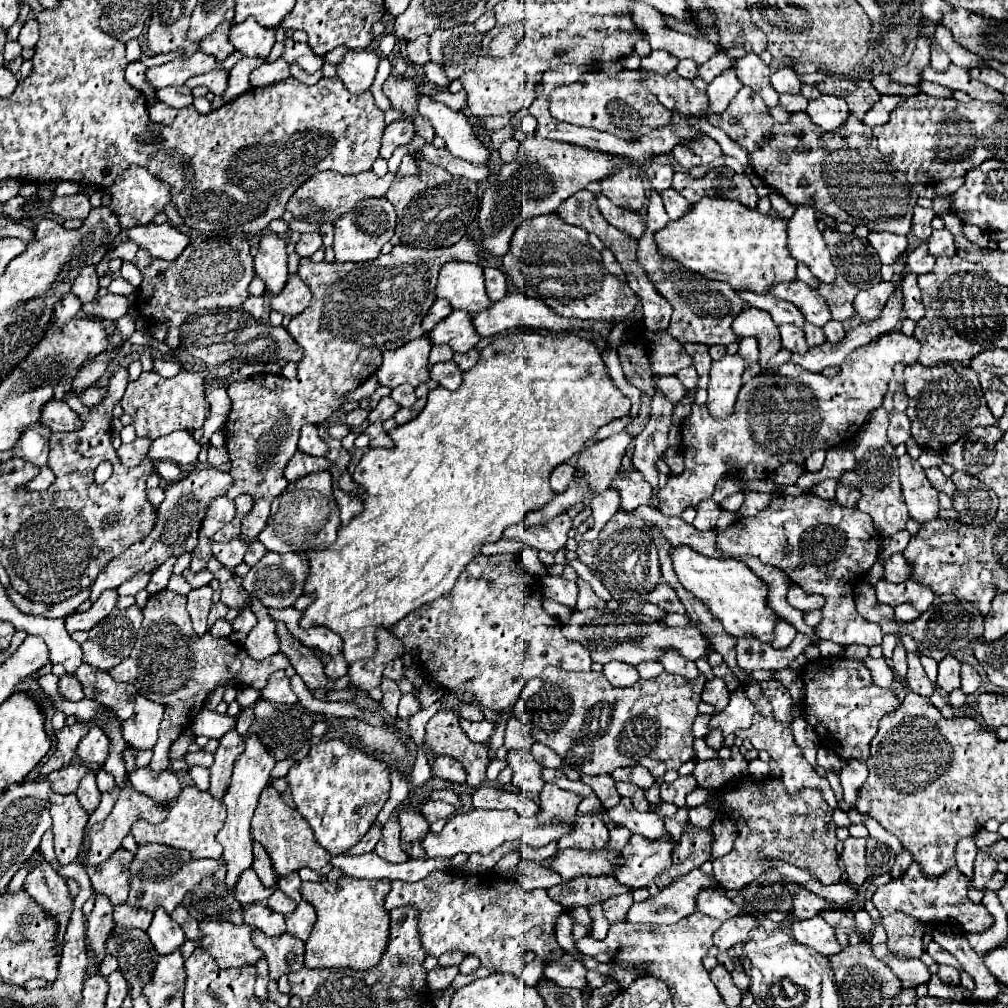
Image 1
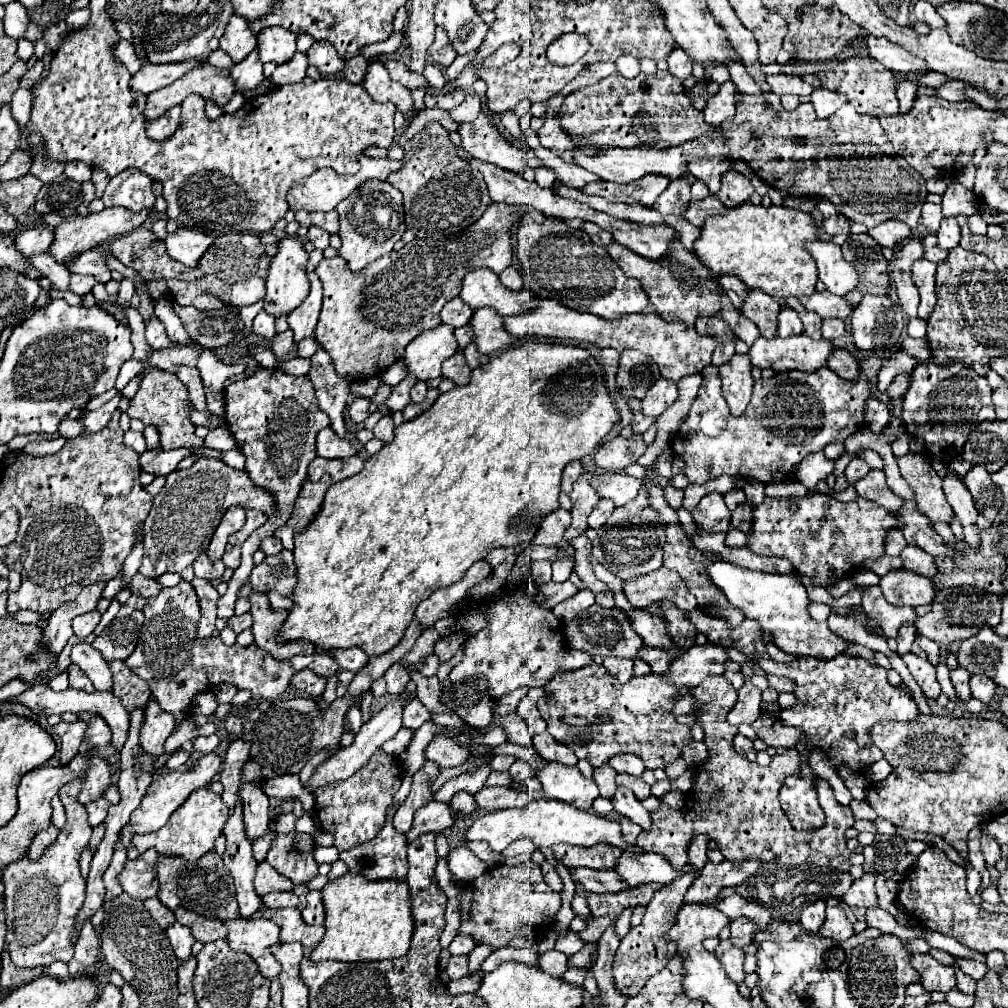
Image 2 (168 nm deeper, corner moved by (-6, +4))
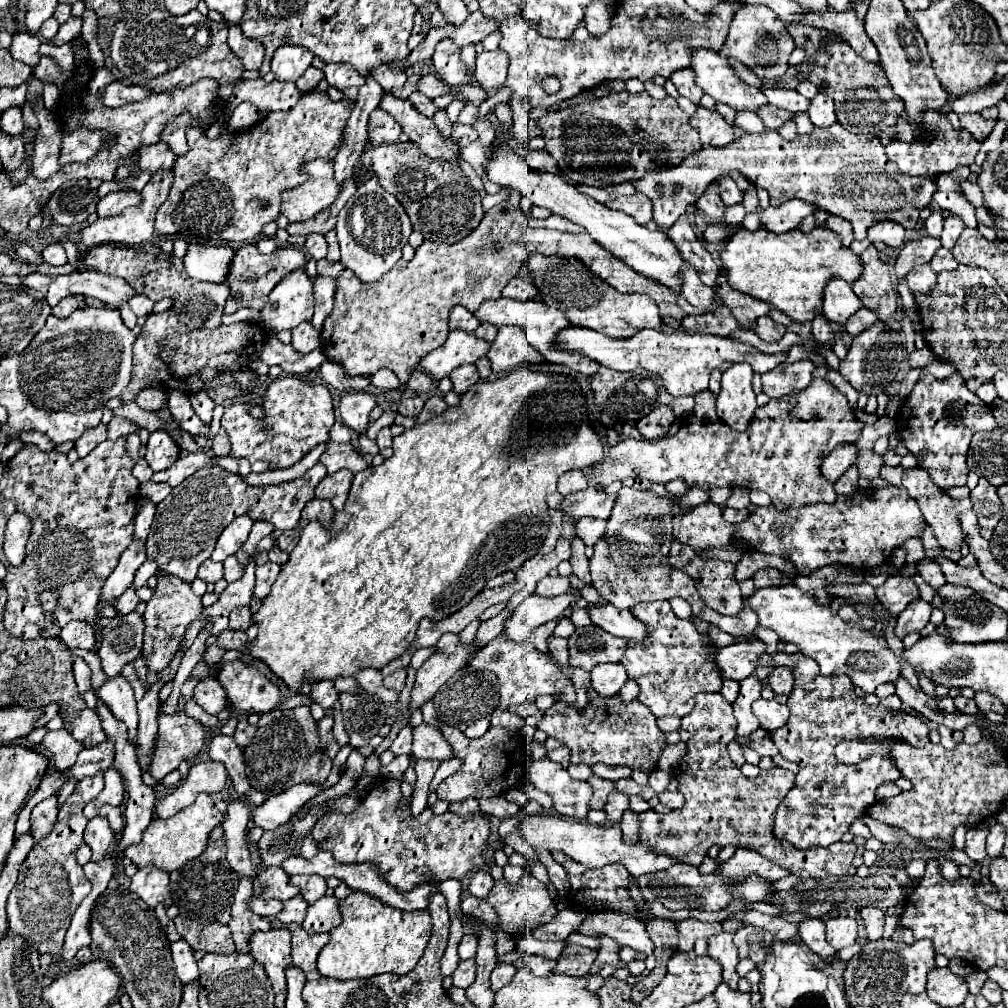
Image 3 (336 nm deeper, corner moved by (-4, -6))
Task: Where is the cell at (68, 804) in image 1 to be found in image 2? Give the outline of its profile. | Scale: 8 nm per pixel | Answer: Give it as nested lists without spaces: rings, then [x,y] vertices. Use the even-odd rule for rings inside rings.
[[[72,780],[64,784],[58,790],[58,796],[66,808],[66,826],[54,840],[54,844],[44,852],[44,856],[38,862],[32,860],[18,860],[18,864],[10,864],[2,876],[2,884],[6,886],[4,892],[4,914],[6,914],[6,948],[10,952],[12,964],[18,968],[48,968],[52,962],[68,962],[74,956],[74,944],[72,944],[72,932],[76,930],[76,914],[84,904],[84,890],[86,880],[80,876],[80,854],[88,846],[92,826],[88,824],[88,812],[86,806],[78,802],[80,792],[80,780]]]

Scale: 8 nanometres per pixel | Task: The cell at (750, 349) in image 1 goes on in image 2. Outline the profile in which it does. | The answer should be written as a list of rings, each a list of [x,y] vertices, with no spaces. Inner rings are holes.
[[[800,334],[800,336],[790,336],[786,340],[778,336],[774,340],[764,340],[760,336],[750,346],[748,354],[752,358],[752,364],[758,368],[774,368],[778,372],[786,370],[814,372],[826,366],[832,352],[834,344],[830,340],[822,338],[816,342],[806,334]]]

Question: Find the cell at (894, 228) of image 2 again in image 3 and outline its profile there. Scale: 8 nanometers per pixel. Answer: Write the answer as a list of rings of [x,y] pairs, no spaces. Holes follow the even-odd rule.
[[[884,220],[884,222],[876,222],[868,228],[868,238],[872,242],[884,242],[890,248],[900,248],[904,244],[904,234],[906,230],[892,220]]]

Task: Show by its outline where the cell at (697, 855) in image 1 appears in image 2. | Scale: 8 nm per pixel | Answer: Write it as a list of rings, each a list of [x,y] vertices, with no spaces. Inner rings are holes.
[[[688,864],[688,868],[690,868],[690,872],[684,872],[684,876],[680,876],[674,882],[670,882],[670,884],[662,886],[660,890],[656,890],[654,898],[646,906],[646,914],[644,914],[642,924],[632,928],[622,938],[622,942],[620,942],[618,950],[616,950],[616,956],[614,956],[614,982],[616,982],[616,988],[622,994],[636,996],[642,990],[642,986],[646,984],[646,980],[650,976],[658,974],[660,970],[664,970],[664,966],[676,956],[674,944],[670,944],[668,940],[662,940],[662,936],[672,928],[672,924],[676,920],[676,914],[678,914],[678,910],[682,906],[686,890],[694,882],[694,878],[698,878],[700,870],[694,868],[692,864]]]

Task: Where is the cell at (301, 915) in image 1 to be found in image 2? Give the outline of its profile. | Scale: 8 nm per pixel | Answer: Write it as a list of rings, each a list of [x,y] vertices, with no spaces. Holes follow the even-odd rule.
[[[308,892],[306,896],[308,904],[302,910],[302,918],[306,924],[322,924],[324,922],[324,906],[322,906],[322,896],[320,892]]]

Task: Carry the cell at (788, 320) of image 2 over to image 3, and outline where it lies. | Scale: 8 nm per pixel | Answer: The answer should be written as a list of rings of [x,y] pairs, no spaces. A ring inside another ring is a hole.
[[[762,316],[756,320],[756,328],[754,332],[760,336],[760,340],[764,342],[778,342],[784,334],[786,334],[786,328],[782,324],[776,324],[772,322],[768,316]]]

